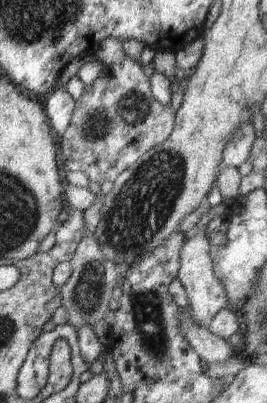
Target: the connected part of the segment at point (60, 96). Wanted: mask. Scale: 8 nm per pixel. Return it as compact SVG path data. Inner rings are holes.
M58 85L50 94L48 101L46 101L45 112L49 124L54 127L58 137L61 138L70 123L76 103L64 86Z

